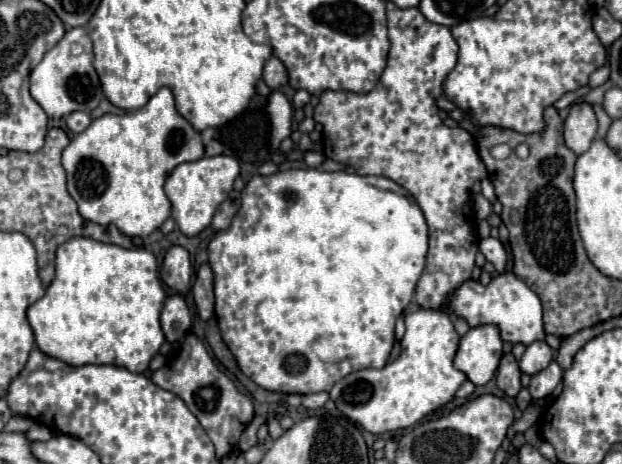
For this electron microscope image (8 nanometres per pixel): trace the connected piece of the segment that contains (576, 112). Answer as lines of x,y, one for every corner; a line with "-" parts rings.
588,103
572,105
570,113
564,121
566,147
570,151
574,151
576,155
582,155
590,147
590,143
596,135
596,129
598,129
598,121
592,111
592,105
588,105

